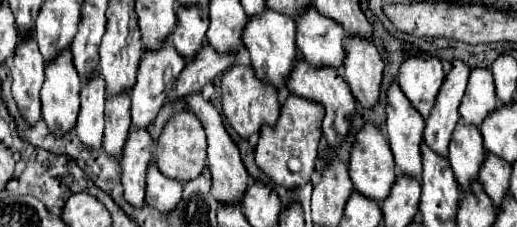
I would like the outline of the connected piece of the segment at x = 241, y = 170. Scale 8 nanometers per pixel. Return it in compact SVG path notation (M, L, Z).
M194 93L194 97L190 97L190 101L186 101L188 109L202 121L202 127L208 135L208 169L212 171L212 195L216 201L220 203L240 203L246 187L248 187L248 173L246 167L240 161L240 153L236 143L232 141L232 137L228 135L222 115L216 111L216 107L212 105L212 101L204 99L200 93Z

